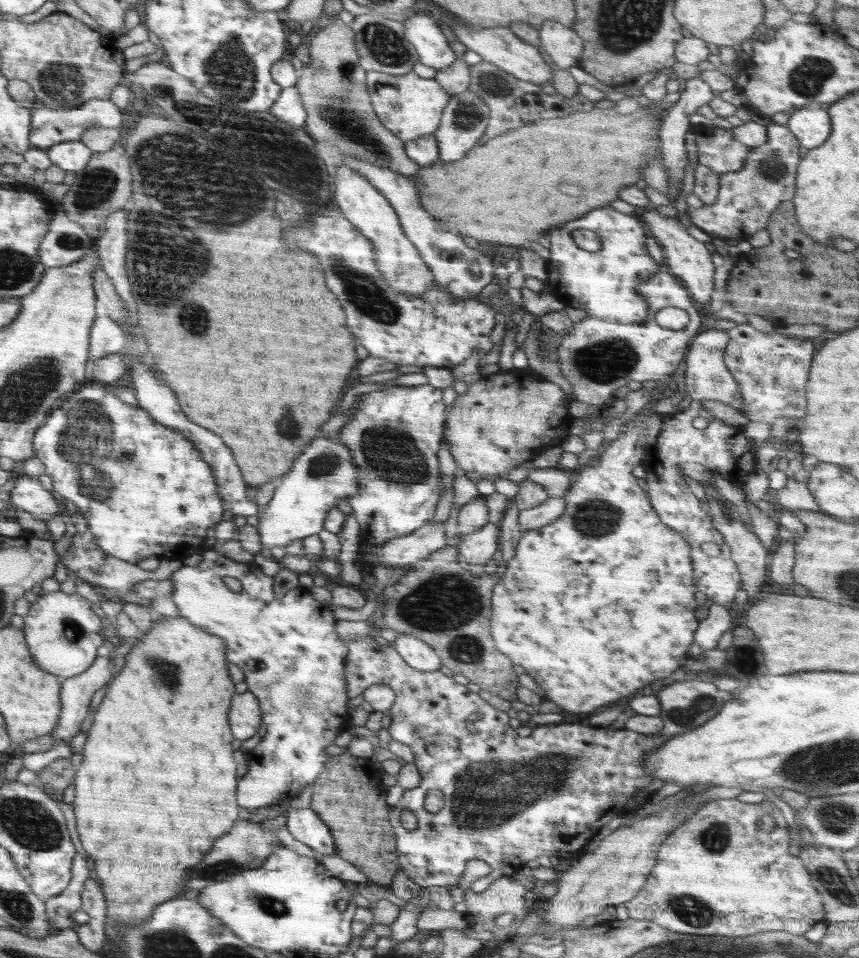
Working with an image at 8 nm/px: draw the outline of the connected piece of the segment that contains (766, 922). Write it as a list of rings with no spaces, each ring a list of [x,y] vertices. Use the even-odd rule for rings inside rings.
[[[718,799],[702,805],[660,846],[656,865],[644,887],[632,900],[624,903],[629,918],[651,920],[682,935],[750,936],[768,930],[804,935],[814,923],[823,922],[825,910],[820,893],[812,887],[810,874],[806,872],[802,859],[789,852],[787,826],[781,810],[768,799],[760,804]],[[762,815],[774,817],[776,826],[770,833],[764,833],[756,826]]]

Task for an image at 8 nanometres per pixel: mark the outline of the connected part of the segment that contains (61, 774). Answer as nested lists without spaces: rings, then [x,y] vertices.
[[[59,758],[38,772],[37,783],[44,793],[59,802],[63,799],[65,789],[75,783],[76,773],[76,767],[71,764],[70,758]]]

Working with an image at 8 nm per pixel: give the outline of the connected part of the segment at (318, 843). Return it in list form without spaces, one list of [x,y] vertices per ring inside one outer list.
[[[289,808],[286,827],[290,834],[301,843],[322,855],[336,855],[335,843],[326,824],[310,808]]]

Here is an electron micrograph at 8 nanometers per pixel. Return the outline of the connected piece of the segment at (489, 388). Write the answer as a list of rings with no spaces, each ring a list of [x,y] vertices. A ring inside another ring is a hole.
[[[499,374],[498,380],[481,378],[480,381],[471,384],[469,390],[463,396],[457,397],[456,400],[454,400],[450,412],[446,415],[446,430],[443,435],[446,437],[447,444],[449,445],[448,449],[454,457],[454,461],[456,461],[466,473],[470,471],[476,472],[480,478],[483,476],[484,479],[491,479],[492,476],[508,473],[512,471],[516,465],[521,465],[527,461],[534,461],[542,452],[550,450],[550,448],[554,448],[554,446],[559,446],[559,441],[561,441],[561,443],[565,441],[564,436],[566,436],[568,430],[570,430],[570,424],[568,422],[573,416],[569,413],[569,410],[566,410],[564,399],[564,390],[562,390],[560,386],[557,386],[557,384],[548,381],[546,378],[541,378],[540,382],[536,382],[536,380],[532,378],[532,375],[526,374],[526,376],[520,376],[520,378],[518,378],[516,382],[512,382],[512,384],[504,384],[504,376],[499,376]]]

